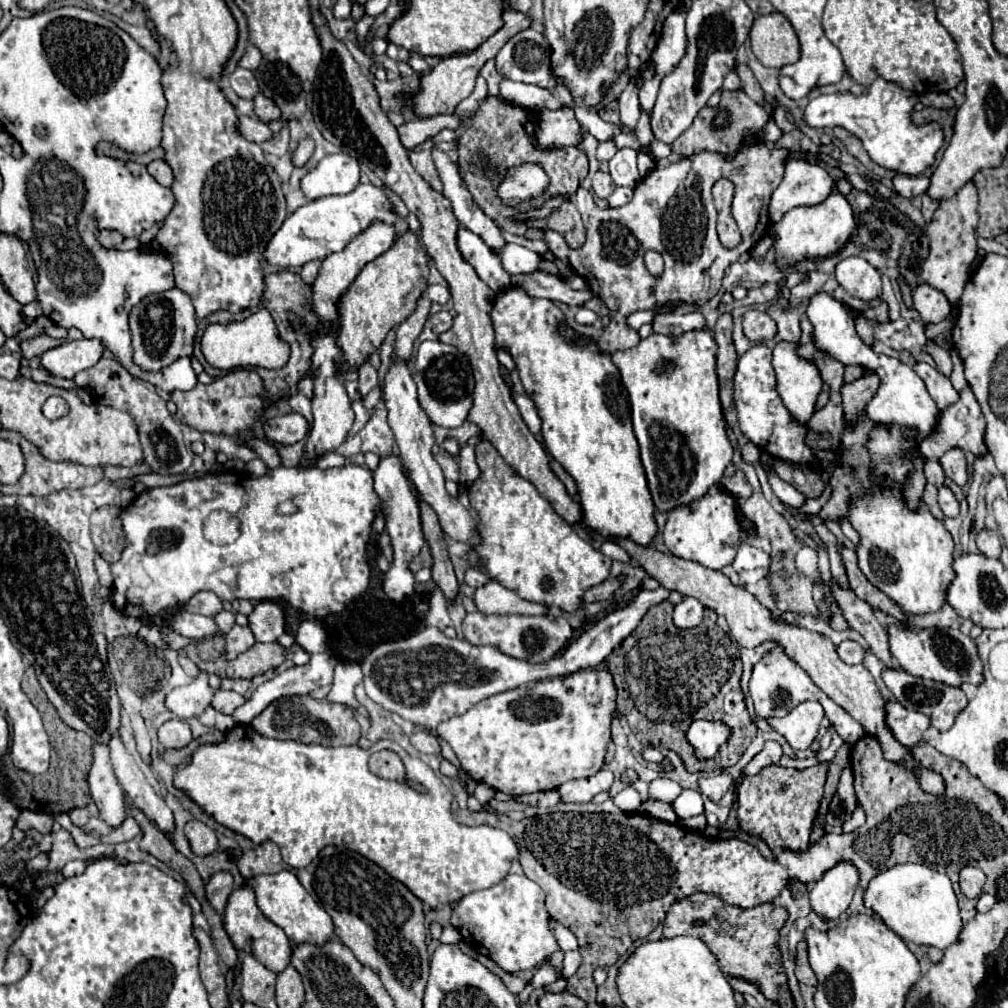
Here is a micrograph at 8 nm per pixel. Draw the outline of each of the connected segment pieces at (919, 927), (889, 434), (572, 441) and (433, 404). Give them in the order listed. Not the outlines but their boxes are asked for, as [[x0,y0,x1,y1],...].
[[865,863,961,949],[849,425,955,615],[489,285,657,545],[413,341,475,429]]

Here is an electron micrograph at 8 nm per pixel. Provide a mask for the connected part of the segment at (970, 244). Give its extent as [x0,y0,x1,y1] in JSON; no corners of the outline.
[921,181,977,305]

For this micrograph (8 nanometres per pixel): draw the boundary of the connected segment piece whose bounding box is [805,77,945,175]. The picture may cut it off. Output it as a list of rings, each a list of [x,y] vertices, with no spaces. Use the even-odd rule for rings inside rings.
[[[877,77],[861,95],[833,93],[811,99],[805,109],[805,123],[815,129],[843,127],[863,143],[877,165],[903,175],[919,175],[933,165],[945,137],[941,125],[935,121],[925,125],[915,125],[911,121],[911,111],[917,101],[919,97],[913,91]]]

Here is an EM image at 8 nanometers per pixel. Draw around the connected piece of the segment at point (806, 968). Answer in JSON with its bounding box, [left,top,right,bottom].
[795,941,817,985]

